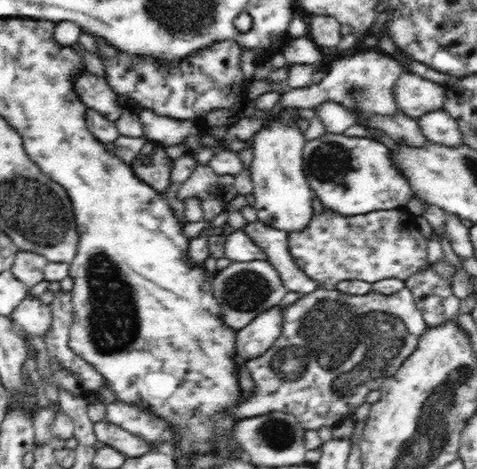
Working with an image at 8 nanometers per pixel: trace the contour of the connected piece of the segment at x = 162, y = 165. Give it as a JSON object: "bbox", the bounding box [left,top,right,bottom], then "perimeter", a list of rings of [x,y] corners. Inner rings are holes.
{"bbox":[131,141,173,193],"perimeter":[[[146,141],[131,165],[135,174],[159,193],[168,191],[173,165],[164,148],[160,143]]]}

